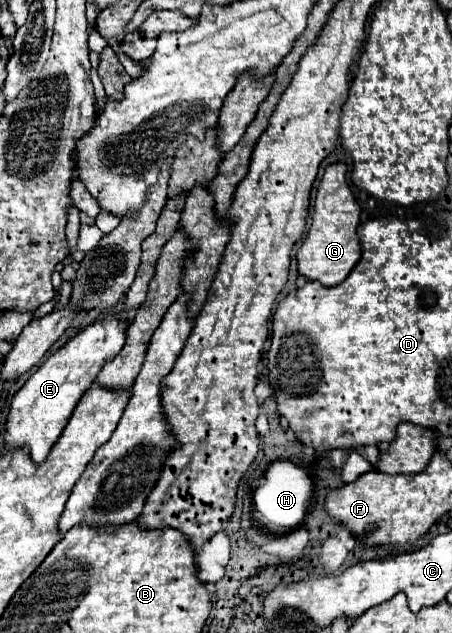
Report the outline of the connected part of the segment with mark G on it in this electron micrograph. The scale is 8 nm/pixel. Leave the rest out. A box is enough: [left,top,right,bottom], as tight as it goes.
[297,164,361,286]

